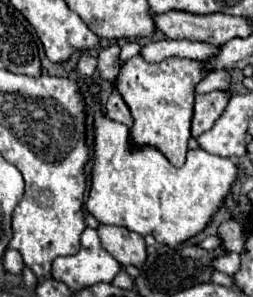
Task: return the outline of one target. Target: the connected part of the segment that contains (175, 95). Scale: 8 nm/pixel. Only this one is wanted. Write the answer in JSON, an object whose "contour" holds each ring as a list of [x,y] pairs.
{"contour":[[[142,56],[130,58],[120,74],[118,74],[118,92],[122,94],[126,106],[130,108],[132,114],[132,128],[130,128],[130,142],[132,146],[144,148],[152,146],[160,150],[172,166],[182,166],[186,160],[186,144],[190,140],[190,124],[192,124],[192,104],[194,104],[194,86],[204,78],[206,74],[202,72],[202,64],[196,60],[184,60],[184,58],[166,58],[158,64],[146,62]]]}

